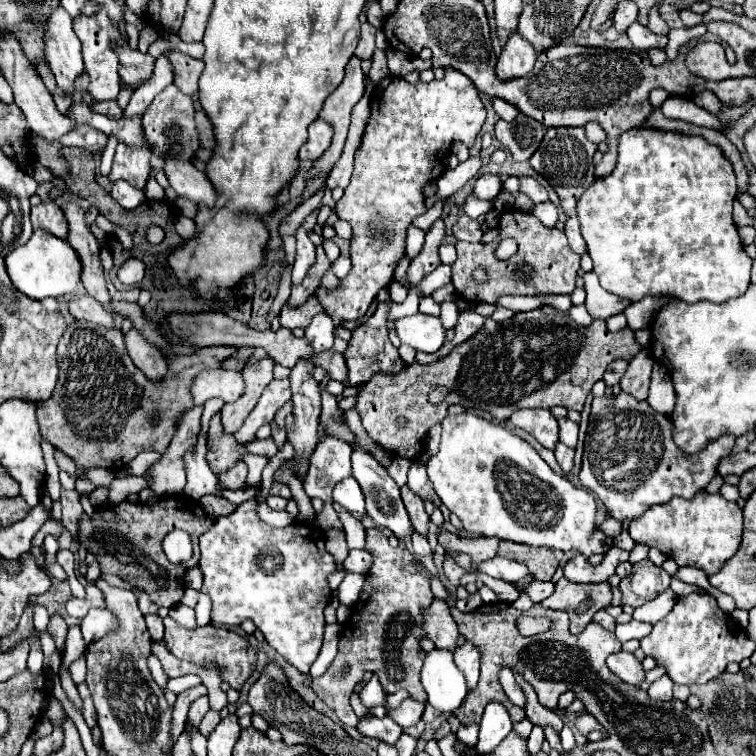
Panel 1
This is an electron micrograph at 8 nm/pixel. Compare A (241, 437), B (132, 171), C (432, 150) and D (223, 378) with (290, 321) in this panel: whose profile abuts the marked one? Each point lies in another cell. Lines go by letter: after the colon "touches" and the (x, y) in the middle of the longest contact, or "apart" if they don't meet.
A: apart
B: apart
C: touches (319, 302)
D: apart

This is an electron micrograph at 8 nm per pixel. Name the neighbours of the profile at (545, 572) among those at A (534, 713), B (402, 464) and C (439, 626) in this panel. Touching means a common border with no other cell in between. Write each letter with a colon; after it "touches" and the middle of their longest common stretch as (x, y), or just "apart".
A: apart
B: apart
C: apart

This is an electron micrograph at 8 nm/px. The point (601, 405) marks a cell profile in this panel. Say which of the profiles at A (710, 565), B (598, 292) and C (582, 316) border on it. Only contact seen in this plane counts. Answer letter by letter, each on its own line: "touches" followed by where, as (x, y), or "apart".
A: touches (667, 502)
B: apart
C: apart

